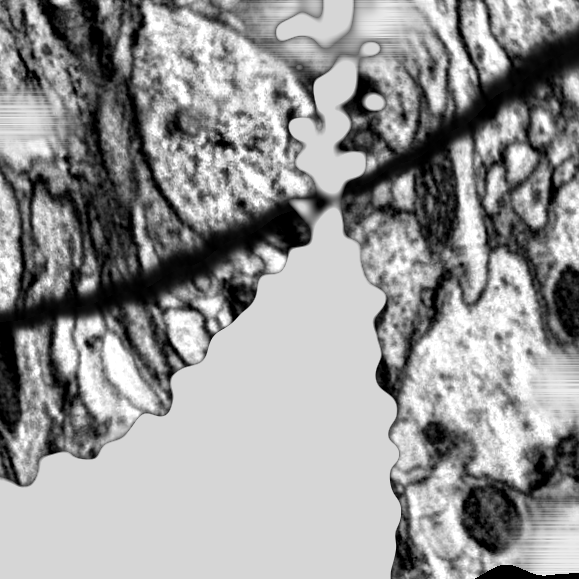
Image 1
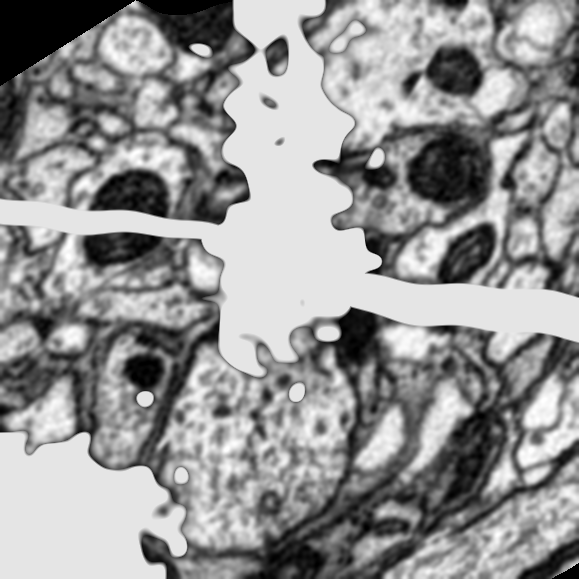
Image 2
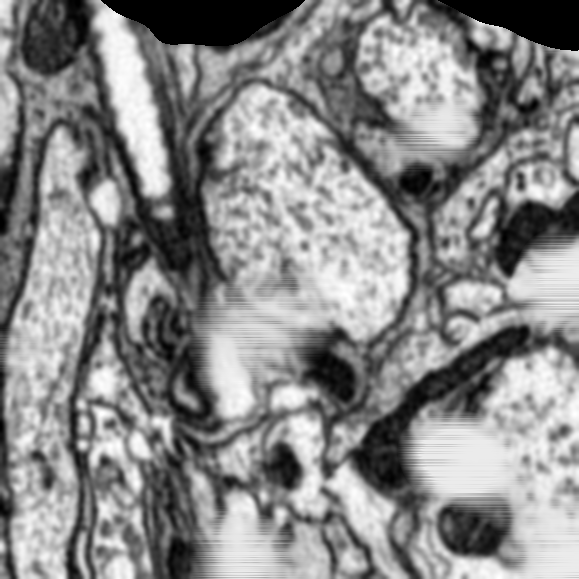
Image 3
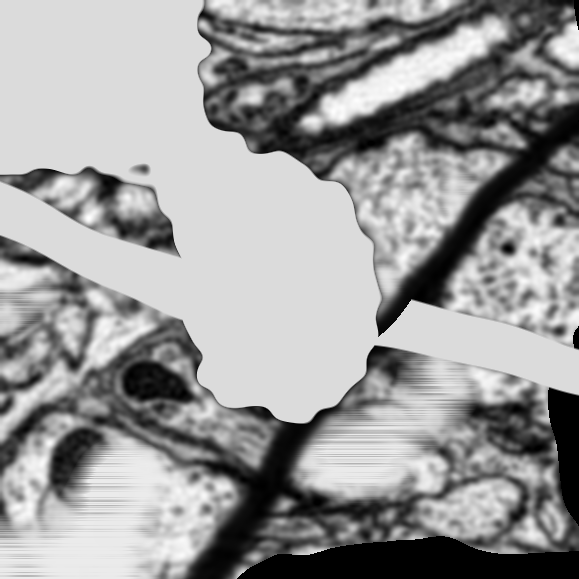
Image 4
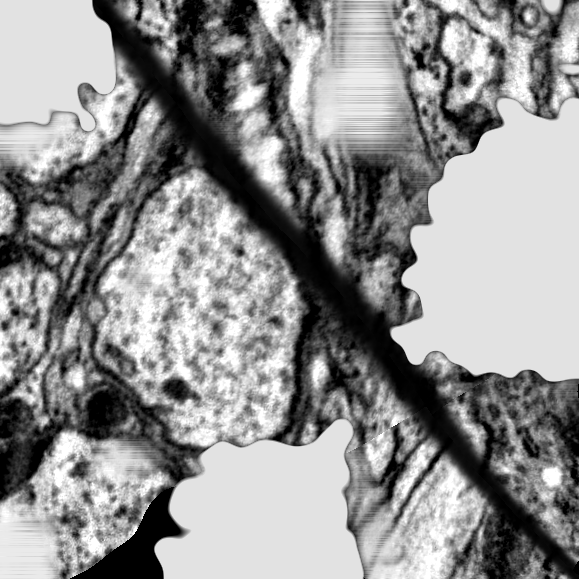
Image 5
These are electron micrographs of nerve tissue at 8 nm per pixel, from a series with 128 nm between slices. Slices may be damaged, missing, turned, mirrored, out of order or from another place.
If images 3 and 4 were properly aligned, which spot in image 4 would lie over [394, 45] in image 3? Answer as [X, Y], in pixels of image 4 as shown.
[546, 247]

